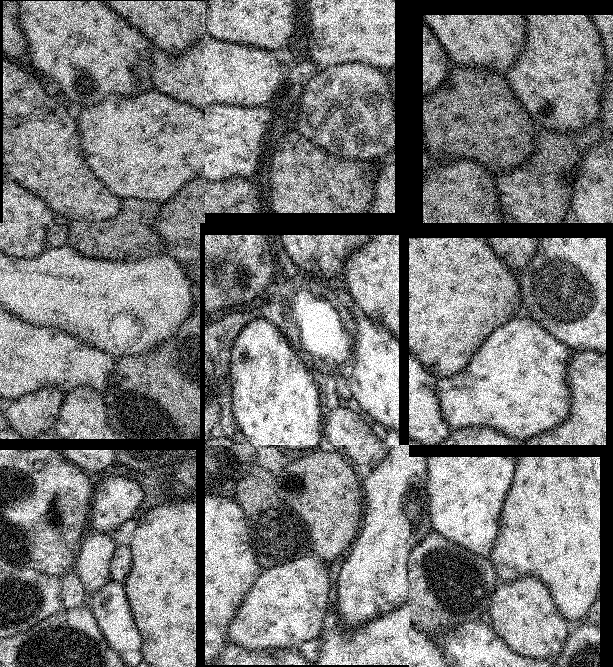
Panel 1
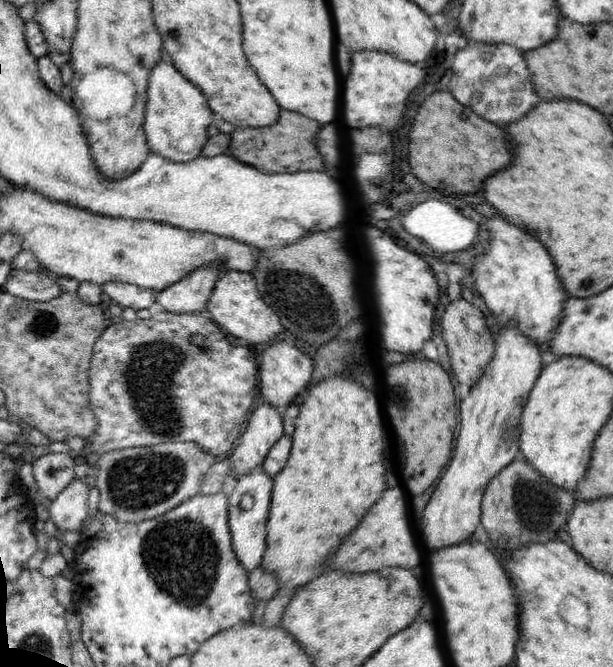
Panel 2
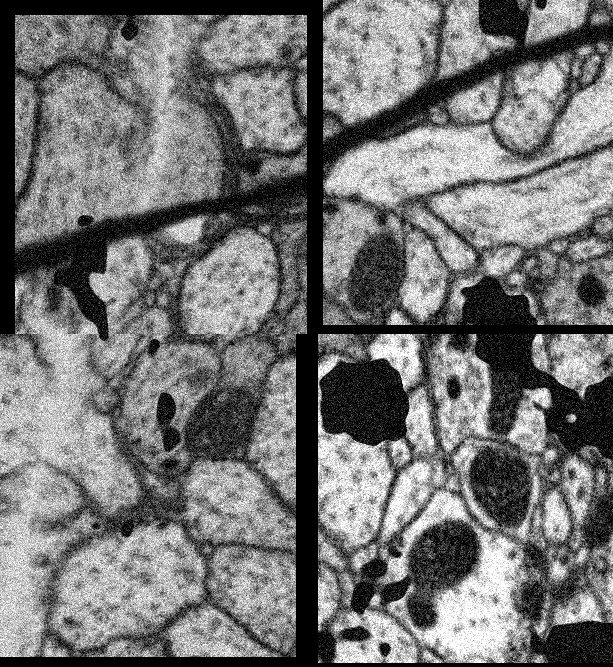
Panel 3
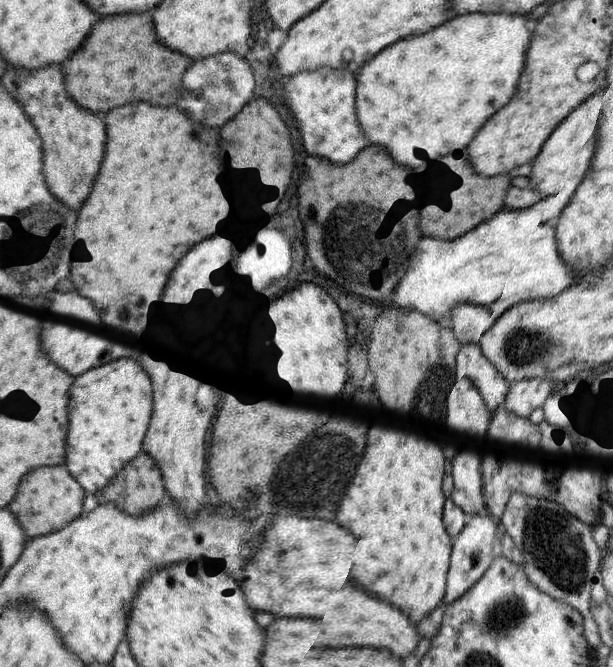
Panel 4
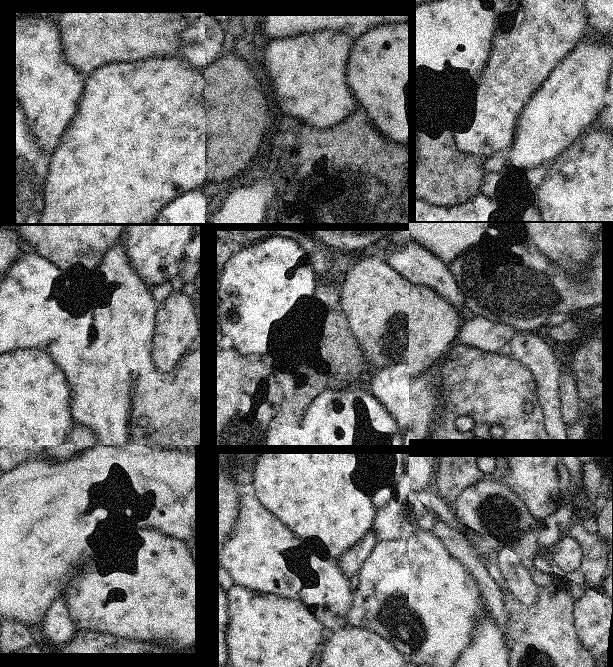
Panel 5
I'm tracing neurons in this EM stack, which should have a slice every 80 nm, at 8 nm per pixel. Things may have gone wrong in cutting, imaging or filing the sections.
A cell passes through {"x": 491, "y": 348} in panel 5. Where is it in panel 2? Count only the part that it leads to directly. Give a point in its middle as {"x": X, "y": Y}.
{"x": 135, "y": 298}

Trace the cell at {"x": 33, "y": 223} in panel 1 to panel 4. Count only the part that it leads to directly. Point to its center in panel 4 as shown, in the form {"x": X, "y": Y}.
{"x": 566, "y": 153}

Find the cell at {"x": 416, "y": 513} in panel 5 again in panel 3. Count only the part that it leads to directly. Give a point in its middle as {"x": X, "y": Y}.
{"x": 410, "y": 488}

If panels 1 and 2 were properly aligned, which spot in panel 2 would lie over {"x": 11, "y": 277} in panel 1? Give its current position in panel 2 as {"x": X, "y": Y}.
{"x": 167, "y": 186}

